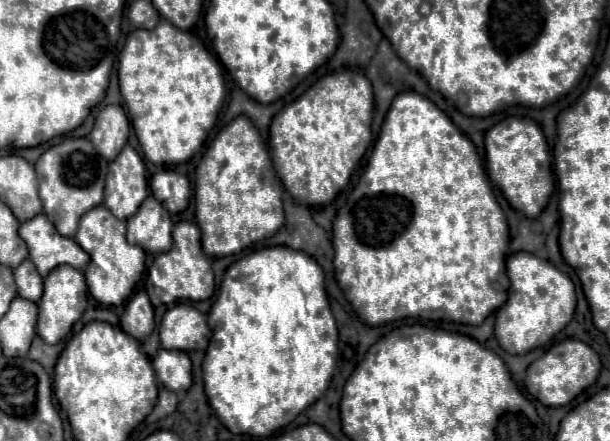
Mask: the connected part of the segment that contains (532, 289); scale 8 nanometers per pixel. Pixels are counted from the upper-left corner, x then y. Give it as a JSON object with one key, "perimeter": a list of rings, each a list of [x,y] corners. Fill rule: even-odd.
{"perimeter":[[[525,251],[509,255],[507,275],[511,287],[507,303],[497,311],[495,337],[507,353],[523,355],[535,347],[545,345],[555,333],[559,333],[571,321],[577,305],[575,287],[573,281],[555,265]]]}

